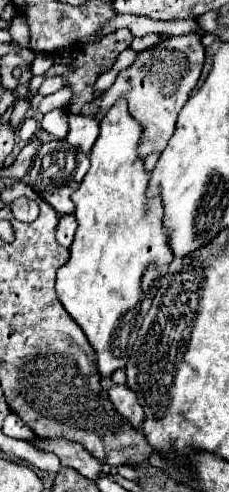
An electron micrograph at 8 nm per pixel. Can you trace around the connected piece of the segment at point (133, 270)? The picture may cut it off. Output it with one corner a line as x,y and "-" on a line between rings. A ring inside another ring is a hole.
120,98
100,120
100,136
90,150
92,166
80,188
72,194
72,202
76,204
78,230
70,246
70,260
58,270
56,276
58,300
88,336
92,348
96,350
98,370
102,376
110,376
114,370
126,366
130,350
136,342
136,332
150,308
152,298
158,292
160,280
164,278
160,274
166,274
170,262
174,260
172,248
164,234
162,198
146,196
150,172
144,168
144,160
138,156
140,136
142,136
142,124
130,116
126,100
-
150,268
158,270
160,274
148,276

